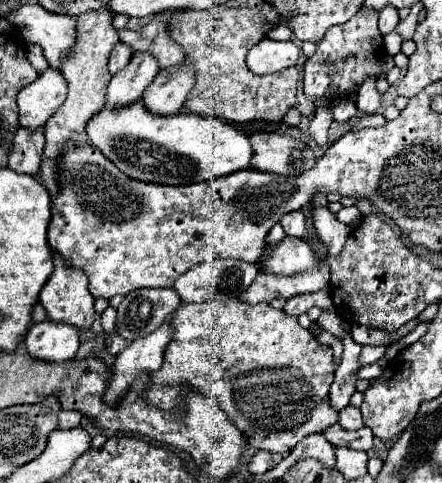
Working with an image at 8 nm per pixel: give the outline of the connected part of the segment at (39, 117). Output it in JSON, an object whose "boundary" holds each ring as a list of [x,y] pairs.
{"boundary":[[[47,68],[37,76],[35,82],[25,86],[17,94],[17,106],[19,106],[19,122],[25,128],[39,128],[45,126],[47,118],[59,104],[63,104],[67,96],[65,78],[57,68]]]}

